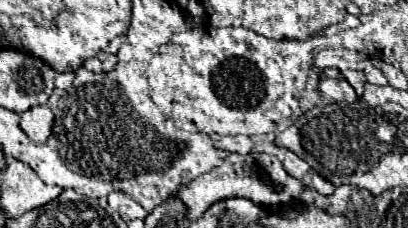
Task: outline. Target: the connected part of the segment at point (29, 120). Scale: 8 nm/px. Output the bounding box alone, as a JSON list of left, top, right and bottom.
[21,105,53,143]

